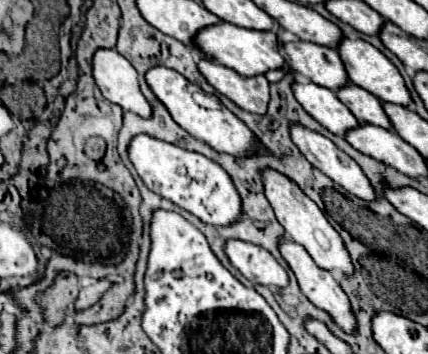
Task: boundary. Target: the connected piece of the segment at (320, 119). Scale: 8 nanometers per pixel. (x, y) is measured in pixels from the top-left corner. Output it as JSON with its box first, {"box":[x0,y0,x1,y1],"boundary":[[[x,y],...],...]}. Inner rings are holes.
{"box":[293,83,359,137],"boundary":[[[295,83],[293,93],[297,101],[303,105],[303,109],[325,129],[329,129],[333,135],[345,137],[349,129],[359,127],[359,121],[351,115],[351,111],[337,99],[337,95],[325,87],[313,85],[313,83]]]}

